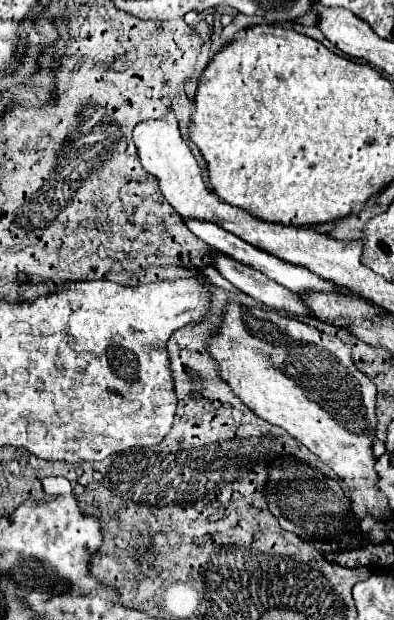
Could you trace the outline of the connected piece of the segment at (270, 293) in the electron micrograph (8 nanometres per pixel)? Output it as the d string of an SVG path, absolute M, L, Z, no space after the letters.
M219 255L213 265L217 267L217 271L227 281L231 281L237 289L247 293L255 301L259 301L259 303L275 309L275 311L287 311L291 315L311 317L309 307L301 305L303 303L301 297L297 297L293 291L281 287L279 283L269 281L257 269L251 269L251 267L247 267L243 263L237 263L235 259L229 259L225 255Z

